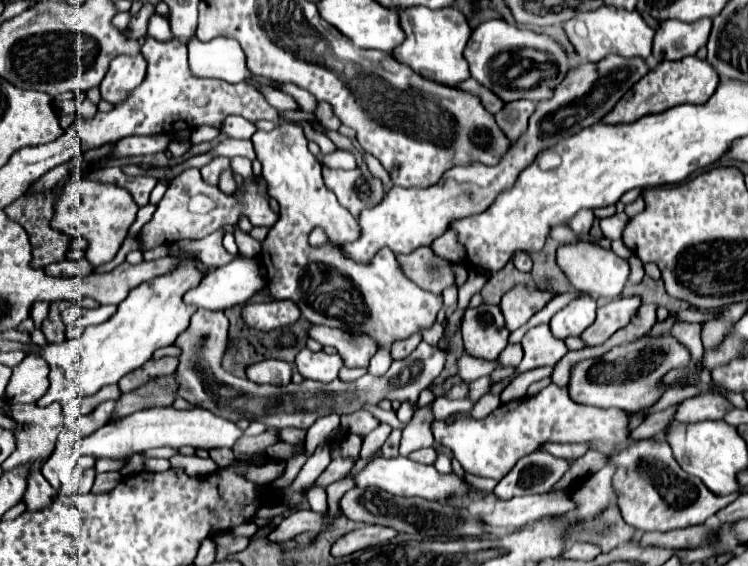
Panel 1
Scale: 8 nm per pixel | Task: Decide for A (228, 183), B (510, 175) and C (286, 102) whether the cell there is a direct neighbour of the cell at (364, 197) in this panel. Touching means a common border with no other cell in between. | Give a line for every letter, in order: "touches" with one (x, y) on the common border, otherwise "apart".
A: apart
B: touches (373, 206)
C: apart

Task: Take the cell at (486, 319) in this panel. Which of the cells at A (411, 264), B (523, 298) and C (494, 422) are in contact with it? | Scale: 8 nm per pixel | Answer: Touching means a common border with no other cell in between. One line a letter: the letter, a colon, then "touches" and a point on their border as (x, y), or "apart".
A: apart
B: touches (504, 319)
C: apart

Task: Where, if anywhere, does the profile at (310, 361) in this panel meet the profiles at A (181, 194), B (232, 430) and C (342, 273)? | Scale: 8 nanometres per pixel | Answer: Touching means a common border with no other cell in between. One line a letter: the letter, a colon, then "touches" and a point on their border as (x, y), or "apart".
A: apart
B: apart
C: apart

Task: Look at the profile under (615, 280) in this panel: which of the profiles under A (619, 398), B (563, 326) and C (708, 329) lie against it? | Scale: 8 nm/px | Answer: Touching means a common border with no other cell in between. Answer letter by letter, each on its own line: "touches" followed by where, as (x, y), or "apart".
A: apart
B: touches (588, 294)
C: apart

